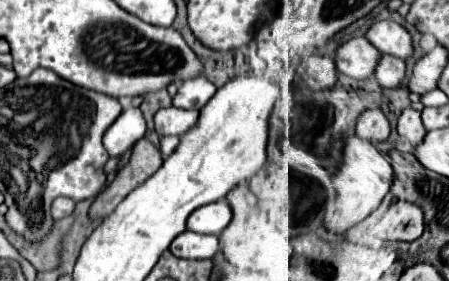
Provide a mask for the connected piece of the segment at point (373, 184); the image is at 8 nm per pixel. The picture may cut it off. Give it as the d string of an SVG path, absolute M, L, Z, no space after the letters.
M350 136L344 142L342 154L344 154L342 166L332 176L332 184L336 188L336 198L328 204L328 208L324 212L324 228L336 236L346 232L356 222L364 220L374 208L378 208L378 204L382 202L382 198L386 196L386 192L392 186L392 166L388 162L388 158L384 154L380 154L364 138Z

